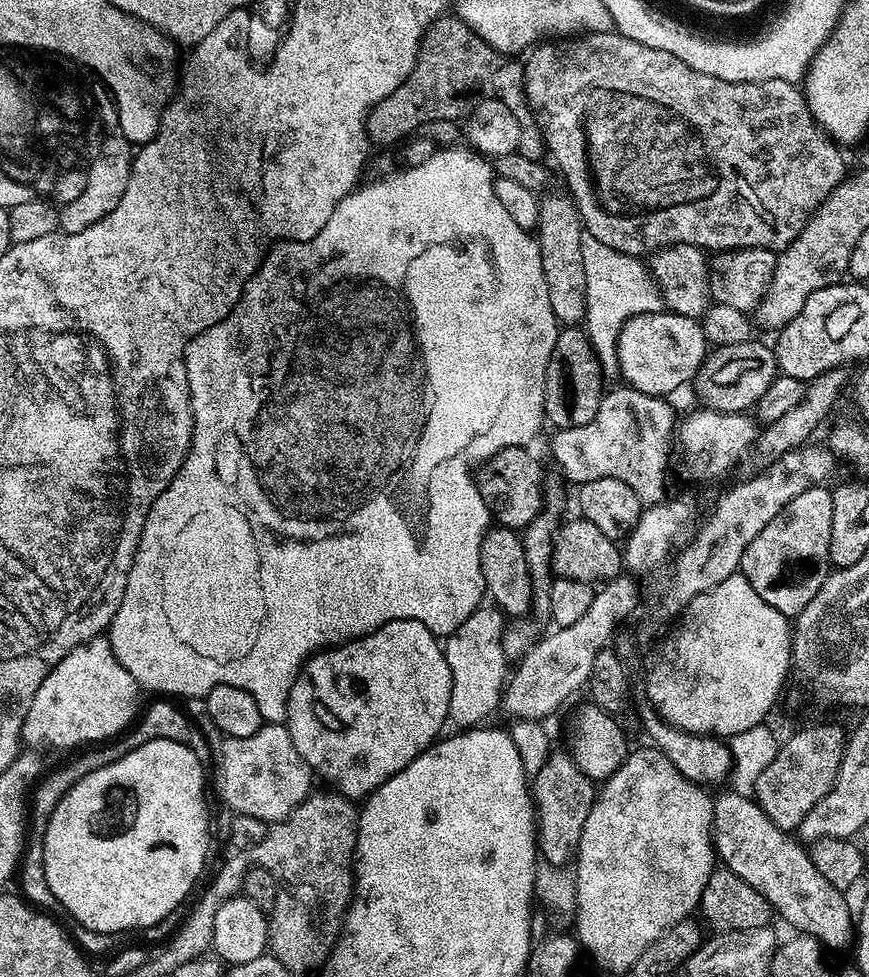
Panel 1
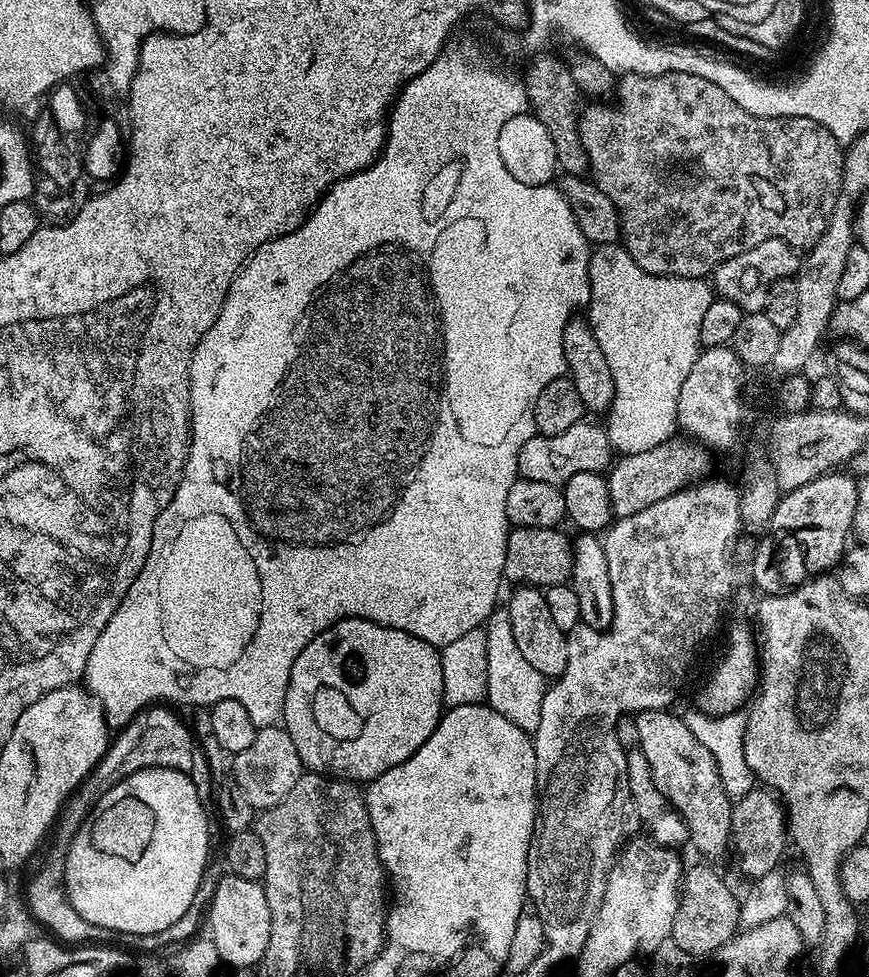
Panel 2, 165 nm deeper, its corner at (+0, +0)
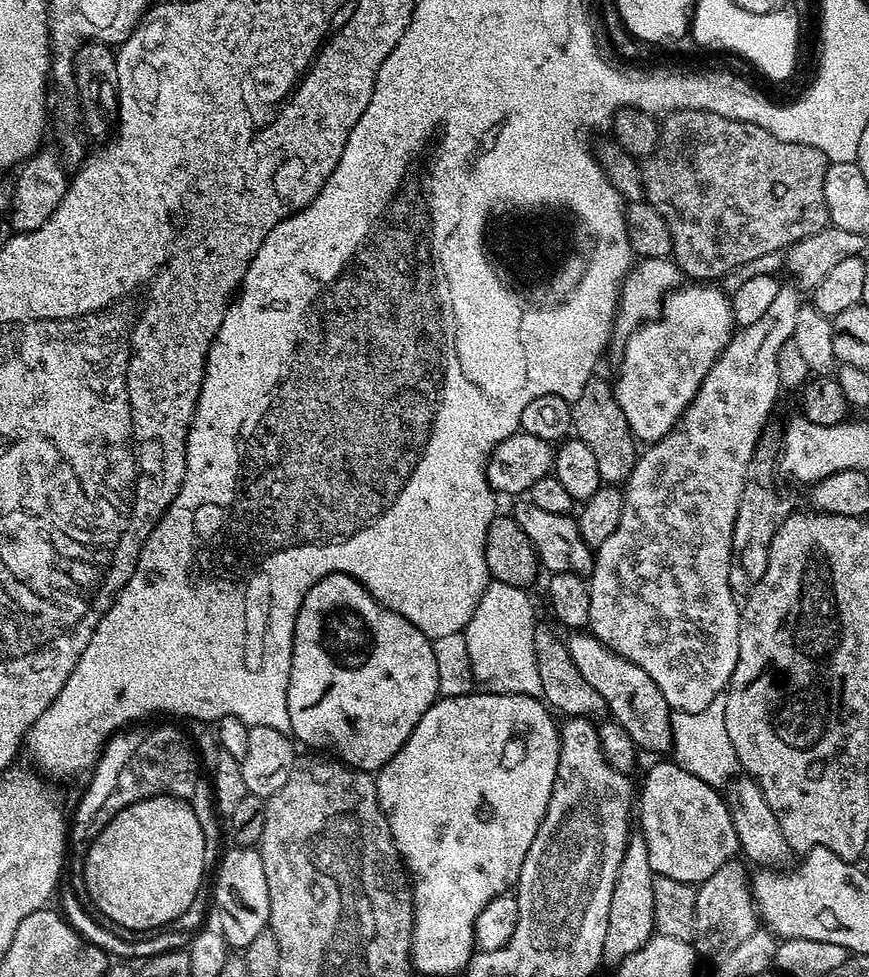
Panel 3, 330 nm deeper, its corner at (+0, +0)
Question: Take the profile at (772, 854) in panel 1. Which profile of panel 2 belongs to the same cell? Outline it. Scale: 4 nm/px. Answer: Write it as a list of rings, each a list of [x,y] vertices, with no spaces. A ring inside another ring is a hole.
[[[643,709],[634,718],[638,729],[639,745],[638,750],[646,755],[650,765],[650,772],[653,775],[654,784],[665,798],[673,811],[679,813],[687,824],[688,837],[691,847],[695,847],[708,860],[715,860],[720,857],[732,842],[732,806],[733,801],[723,788],[718,766],[711,752],[699,742],[684,722],[677,715],[670,714],[667,709]]]

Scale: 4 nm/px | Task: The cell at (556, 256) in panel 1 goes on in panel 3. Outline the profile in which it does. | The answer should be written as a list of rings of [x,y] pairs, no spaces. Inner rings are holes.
[[[593,378],[586,382],[582,394],[572,404],[572,426],[575,439],[590,446],[594,462],[598,462],[601,481],[608,486],[623,485],[638,459],[638,444],[626,422],[626,416],[618,406],[613,385],[609,381],[607,384],[604,380]]]

